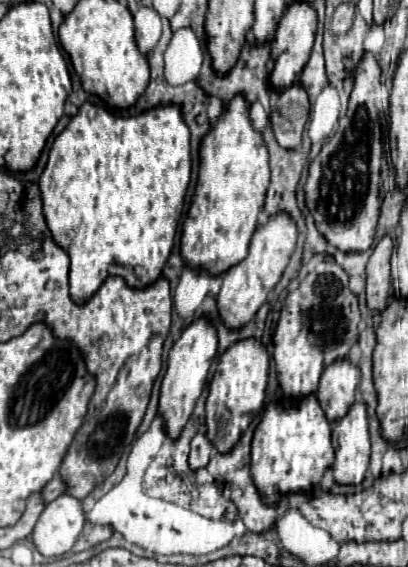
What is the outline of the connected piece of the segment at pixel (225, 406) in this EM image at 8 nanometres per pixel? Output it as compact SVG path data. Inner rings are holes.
M252 337L234 343L224 355L218 357L218 369L210 383L210 395L206 401L206 437L220 453L230 453L234 449L250 421L262 409L268 369L268 353L262 343Z

